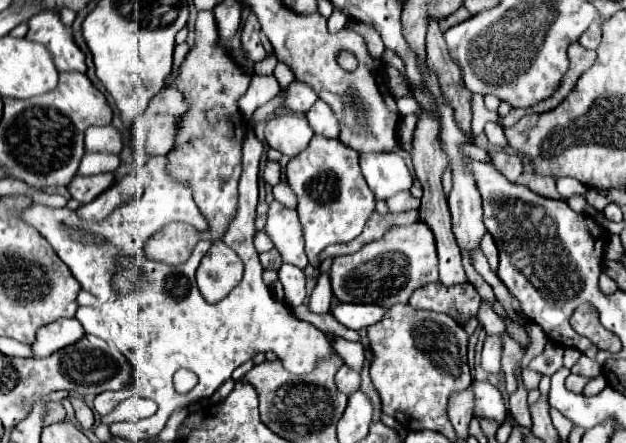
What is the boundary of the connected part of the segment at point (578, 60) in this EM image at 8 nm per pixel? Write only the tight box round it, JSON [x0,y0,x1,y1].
[524,44,596,114]

